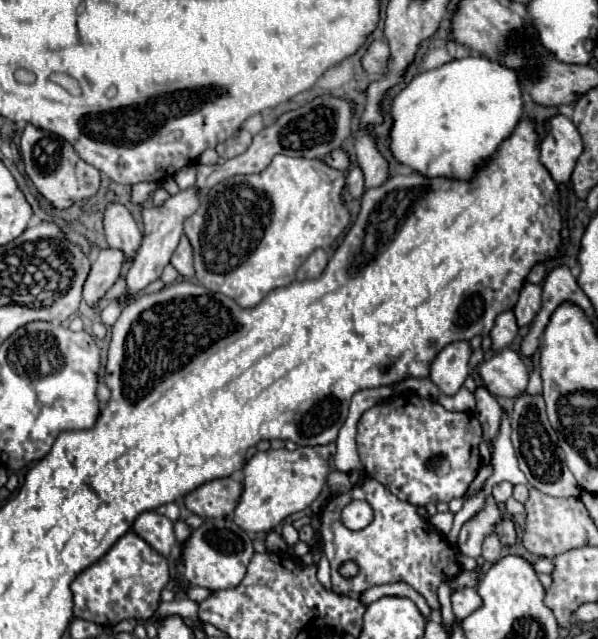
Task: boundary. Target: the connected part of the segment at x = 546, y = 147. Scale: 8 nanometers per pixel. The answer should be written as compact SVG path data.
M556 114L546 120L546 136L540 142L540 162L562 184L570 180L570 172L578 156L582 154L582 138L572 120L564 114Z

